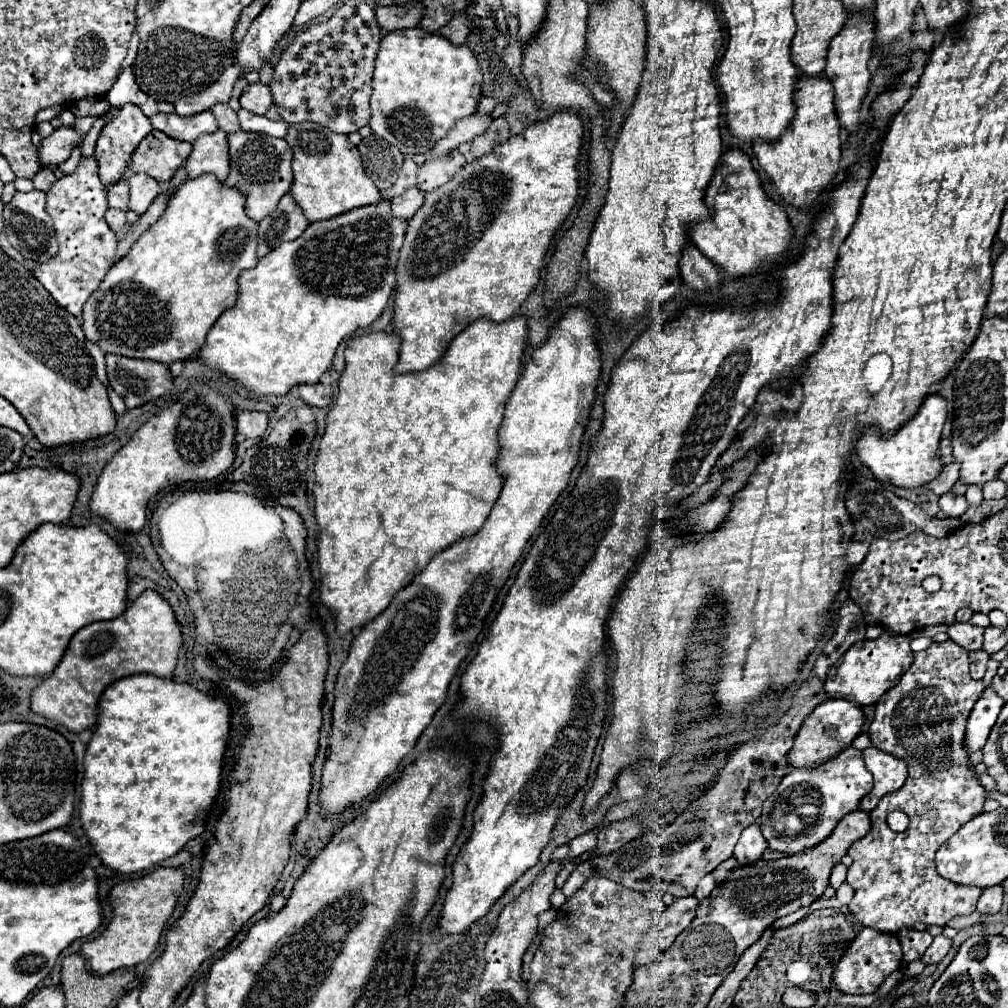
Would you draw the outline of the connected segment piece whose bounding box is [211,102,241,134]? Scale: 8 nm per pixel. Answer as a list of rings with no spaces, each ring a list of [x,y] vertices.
[[[223,102],[221,106],[213,106],[213,110],[211,110],[211,112],[215,114],[215,118],[217,118],[217,122],[219,122],[219,128],[221,128],[223,132],[231,134],[231,132],[241,130],[239,120],[237,120],[237,112],[235,112],[235,110],[231,110],[227,102]]]

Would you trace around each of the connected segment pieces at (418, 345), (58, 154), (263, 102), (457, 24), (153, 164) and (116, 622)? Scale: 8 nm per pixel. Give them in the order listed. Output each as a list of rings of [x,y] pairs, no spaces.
[[[555,112],[551,118],[533,122],[521,134],[511,136],[501,146],[495,146],[489,154],[485,154],[485,158],[477,158],[477,160],[465,164],[447,184],[443,184],[441,188],[437,188],[425,196],[423,208],[409,220],[405,244],[401,248],[399,264],[397,264],[397,294],[395,294],[393,328],[401,334],[401,354],[399,354],[399,364],[395,366],[395,372],[421,372],[421,370],[429,368],[445,354],[449,342],[477,318],[489,318],[493,322],[503,322],[503,320],[513,318],[519,312],[519,306],[539,284],[543,258],[549,250],[549,244],[551,244],[555,232],[561,228],[561,224],[565,222],[565,218],[569,216],[569,212],[573,210],[573,206],[577,202],[577,194],[579,194],[577,162],[579,162],[579,152],[581,152],[581,144],[583,144],[583,132],[585,132],[583,120],[577,114]]]
[[[61,126],[41,142],[41,148],[37,150],[39,160],[43,166],[45,164],[57,166],[63,160],[67,160],[71,156],[71,150],[81,142],[83,142],[83,134],[79,134],[73,126]]]
[[[255,82],[255,84],[245,86],[239,102],[241,102],[243,110],[249,110],[253,114],[265,114],[269,110],[269,106],[273,104],[273,96],[271,96],[269,86]]]
[[[455,14],[451,22],[447,22],[439,32],[459,46],[465,44],[469,38],[469,22],[465,22],[465,14]]]
[[[153,130],[133,152],[129,172],[143,172],[159,182],[169,182],[173,174],[185,164],[191,150],[191,142],[173,140]]]
[[[145,590],[119,618],[89,624],[71,638],[55,672],[33,690],[31,710],[67,726],[71,732],[93,728],[97,722],[99,698],[109,684],[139,672],[169,678],[177,666],[181,644],[181,624],[169,602],[155,590]]]

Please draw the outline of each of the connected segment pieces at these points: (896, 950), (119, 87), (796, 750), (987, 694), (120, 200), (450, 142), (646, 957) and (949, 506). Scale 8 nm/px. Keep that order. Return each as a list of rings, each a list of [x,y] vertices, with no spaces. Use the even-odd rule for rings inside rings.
[[[863,928],[855,936],[847,952],[841,956],[841,960],[837,962],[833,972],[833,984],[843,994],[871,994],[889,974],[899,970],[901,964],[903,964],[903,952],[895,934],[881,934],[877,930]]]
[[[127,68],[119,80],[113,84],[113,88],[107,94],[107,100],[113,108],[123,108],[125,104],[135,104],[141,106],[147,102],[147,96],[139,90],[135,76],[133,76],[133,68]]]
[[[829,698],[827,702],[819,704],[813,714],[803,722],[799,734],[795,736],[793,748],[789,752],[789,764],[793,768],[813,768],[821,766],[829,758],[835,758],[841,750],[849,748],[851,742],[861,734],[865,724],[865,714],[861,706],[853,706],[853,702],[845,702],[839,698]]]
[[[993,686],[983,690],[983,696],[977,700],[977,704],[971,710],[971,716],[967,720],[967,732],[965,732],[965,748],[967,752],[977,752],[985,746],[987,736],[1003,708],[1003,700],[997,696]]]
[[[121,180],[113,186],[109,186],[109,206],[117,210],[129,210],[129,184],[127,180]]]
[[[475,112],[463,120],[457,120],[455,126],[449,130],[449,134],[445,138],[441,138],[441,142],[437,142],[437,146],[433,150],[429,150],[427,156],[437,158],[441,154],[451,152],[453,148],[457,148],[463,142],[471,142],[473,138],[483,134],[491,122],[493,122],[491,114],[479,114],[479,112]]]
[[[695,896],[677,898],[667,908],[667,912],[663,916],[659,916],[659,920],[653,922],[647,936],[637,946],[633,966],[635,968],[645,966],[645,964],[653,962],[659,954],[663,954],[675,942],[675,938],[693,922],[697,904],[699,904],[699,900]]]
[[[945,492],[941,498],[939,498],[939,508],[945,512],[945,516],[949,518],[957,518],[961,516],[965,510],[967,510],[967,500],[965,496],[957,496],[953,492]]]

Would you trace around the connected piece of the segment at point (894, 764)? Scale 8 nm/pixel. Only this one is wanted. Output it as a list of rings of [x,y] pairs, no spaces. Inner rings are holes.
[[[873,746],[863,750],[863,756],[865,756],[867,770],[875,778],[875,786],[861,800],[859,808],[865,810],[865,812],[871,812],[871,810],[877,808],[881,796],[891,794],[891,792],[899,790],[905,784],[905,780],[907,780],[907,762],[893,756],[893,754],[883,752],[879,748],[873,748]]]

